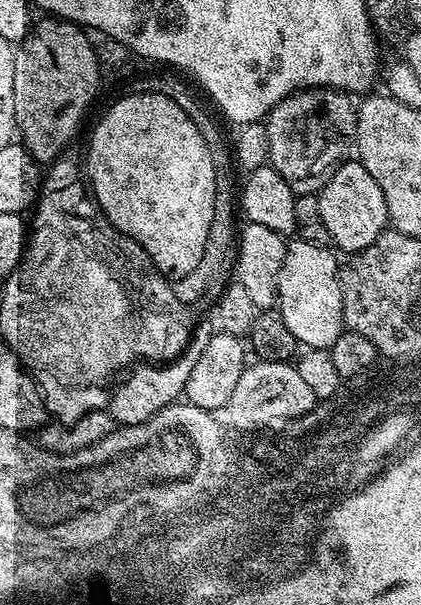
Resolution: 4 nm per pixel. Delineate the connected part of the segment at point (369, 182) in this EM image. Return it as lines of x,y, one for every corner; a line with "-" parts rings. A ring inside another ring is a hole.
357,160
344,162
338,172
324,184
318,195
319,221
325,224
325,228
329,228
332,243
336,247
339,245
344,250
344,255
356,254
358,250
363,250
369,244
373,244
373,240
377,240
377,236
382,234
388,225
385,196
377,184
377,180
373,180
373,176
369,176
369,172

